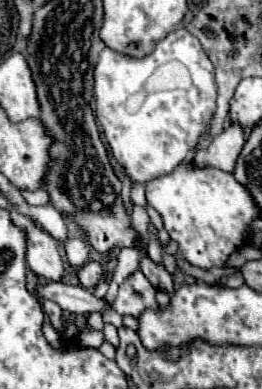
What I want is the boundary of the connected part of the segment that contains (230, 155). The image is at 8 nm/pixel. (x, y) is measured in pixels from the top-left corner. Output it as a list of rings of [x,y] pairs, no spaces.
[[[229,123],[225,131],[211,141],[207,149],[201,149],[195,153],[193,161],[197,165],[211,165],[211,167],[233,173],[243,143],[245,143],[243,127],[239,123]]]

